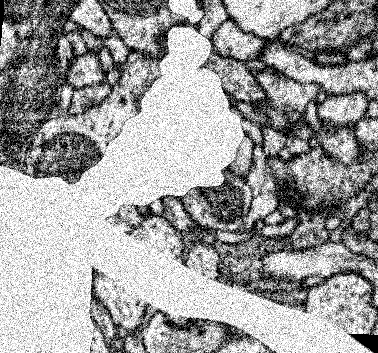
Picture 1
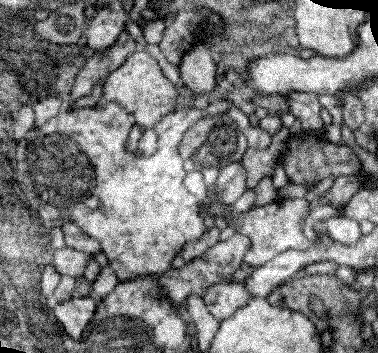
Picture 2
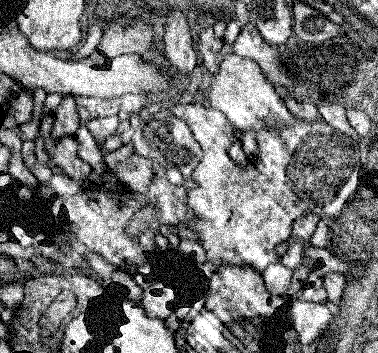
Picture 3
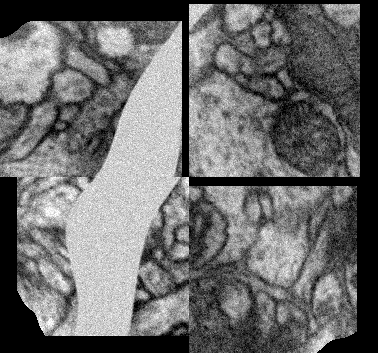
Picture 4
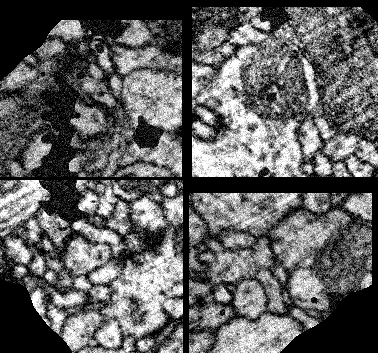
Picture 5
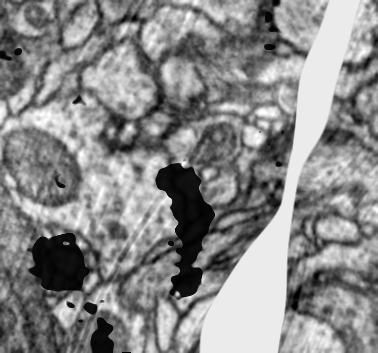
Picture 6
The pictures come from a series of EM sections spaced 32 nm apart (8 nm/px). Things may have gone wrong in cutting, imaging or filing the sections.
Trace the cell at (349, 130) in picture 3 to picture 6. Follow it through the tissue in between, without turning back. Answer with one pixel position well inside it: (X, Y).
(23, 98)

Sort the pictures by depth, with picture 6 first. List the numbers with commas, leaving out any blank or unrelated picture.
6, 1, 2, 4, 5, 3

